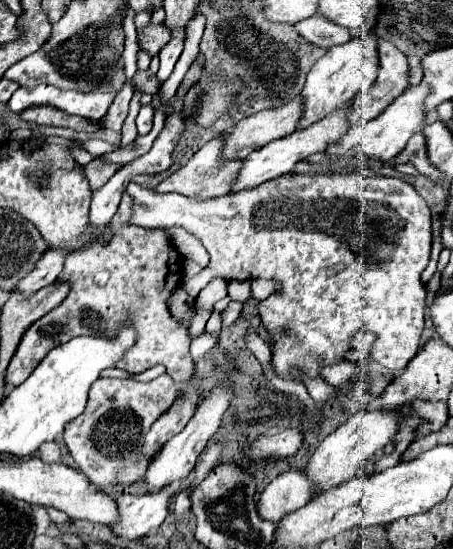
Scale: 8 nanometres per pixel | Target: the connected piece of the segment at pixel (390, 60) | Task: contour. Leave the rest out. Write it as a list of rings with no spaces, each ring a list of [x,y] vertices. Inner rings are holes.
[[[379,42],[379,76],[375,84],[361,96],[357,96],[353,106],[353,124],[365,124],[373,120],[389,102],[393,102],[409,84],[409,62],[407,56],[397,50],[391,42]]]

